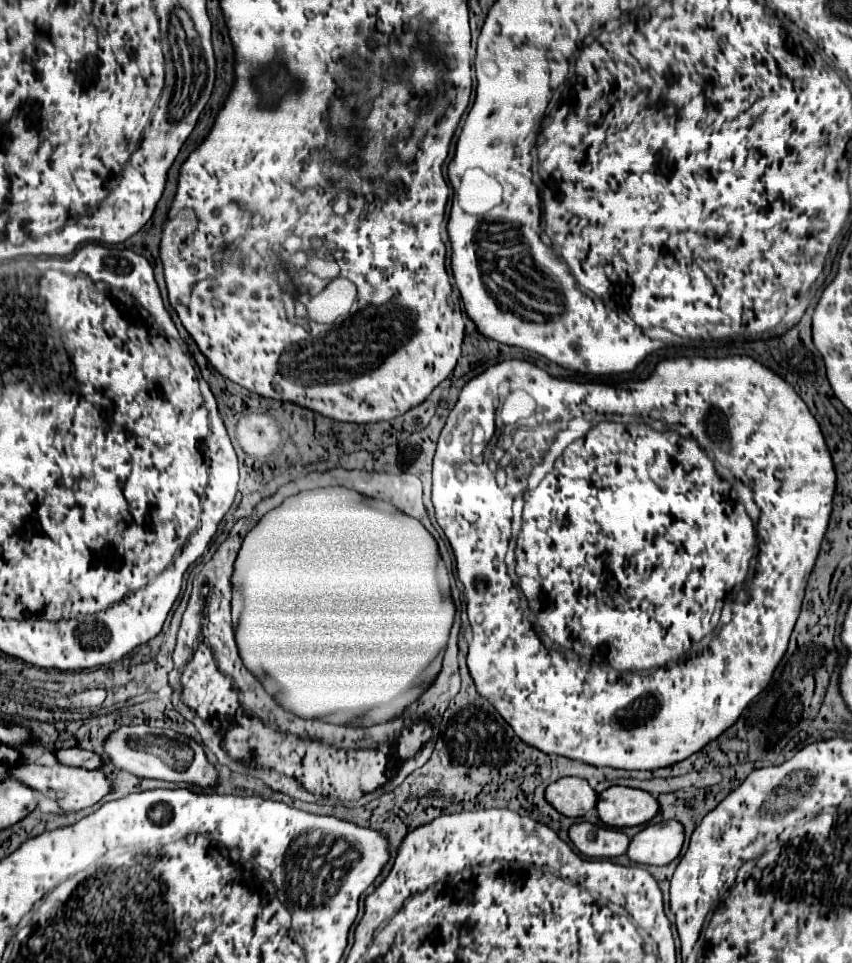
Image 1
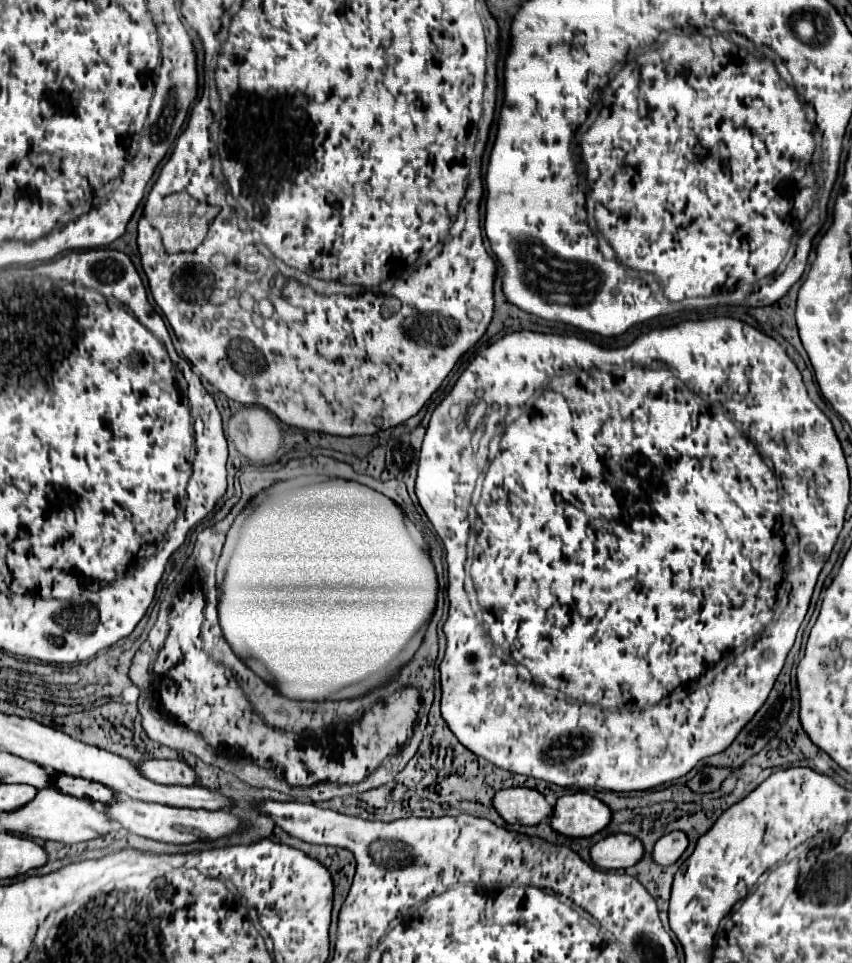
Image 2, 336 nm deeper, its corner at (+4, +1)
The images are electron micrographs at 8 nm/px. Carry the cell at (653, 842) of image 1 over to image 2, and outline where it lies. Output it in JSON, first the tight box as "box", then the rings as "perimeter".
{"box":[652,830,688,866],"perimeter":[[[680,830],[668,832],[656,840],[654,850],[652,850],[652,858],[660,866],[670,866],[682,856],[686,846],[688,846],[688,838],[684,832],[680,832]]]}

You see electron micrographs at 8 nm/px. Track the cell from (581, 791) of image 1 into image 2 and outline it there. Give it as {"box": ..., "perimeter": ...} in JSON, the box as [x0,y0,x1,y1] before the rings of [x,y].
{"box":[494,786,554,826],"perimeter":[[[516,786],[500,790],[494,796],[494,806],[500,816],[510,824],[534,826],[554,814],[554,806],[536,788]]]}

